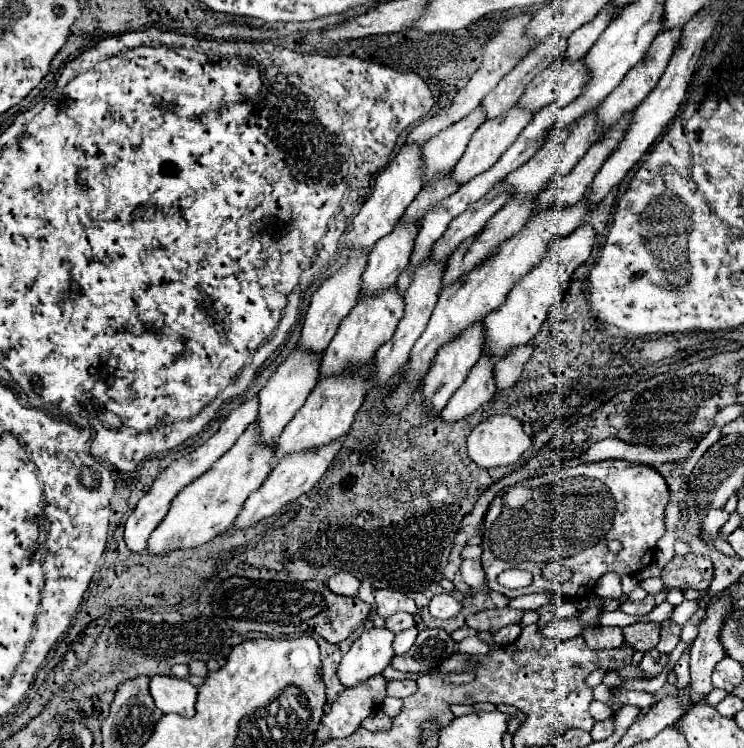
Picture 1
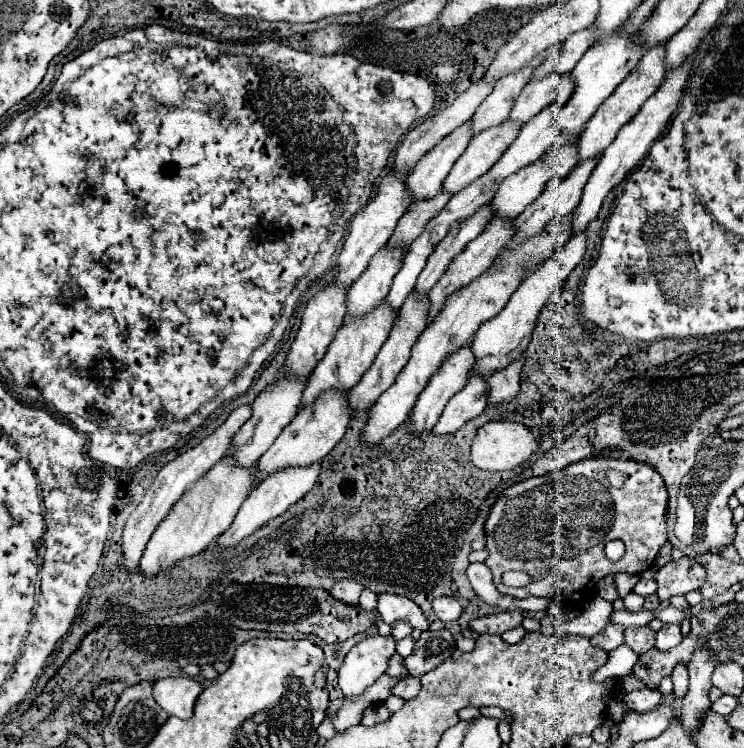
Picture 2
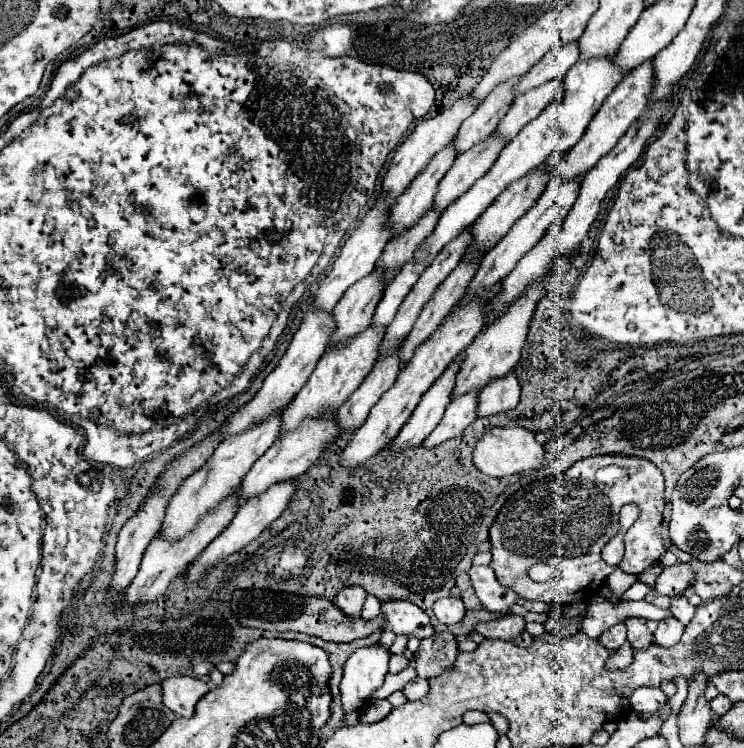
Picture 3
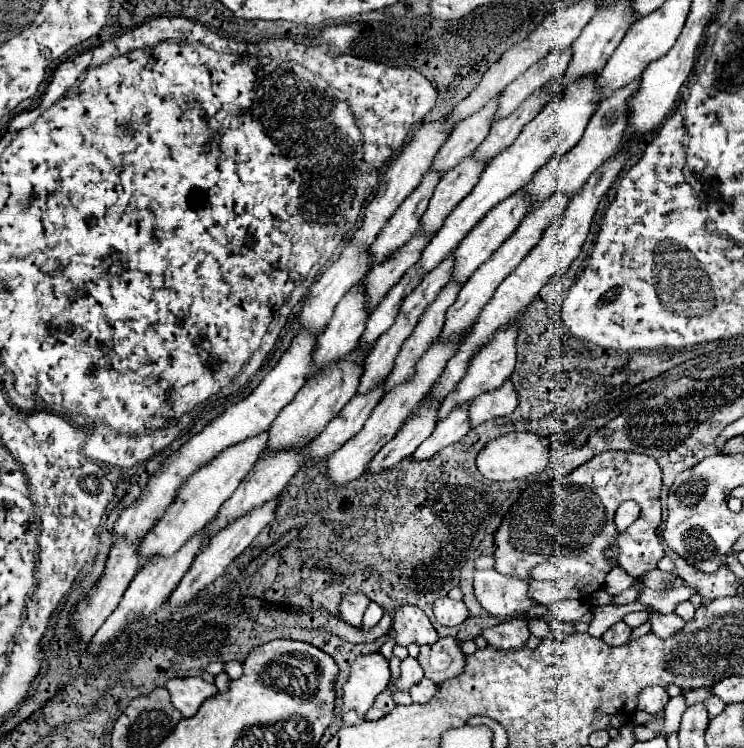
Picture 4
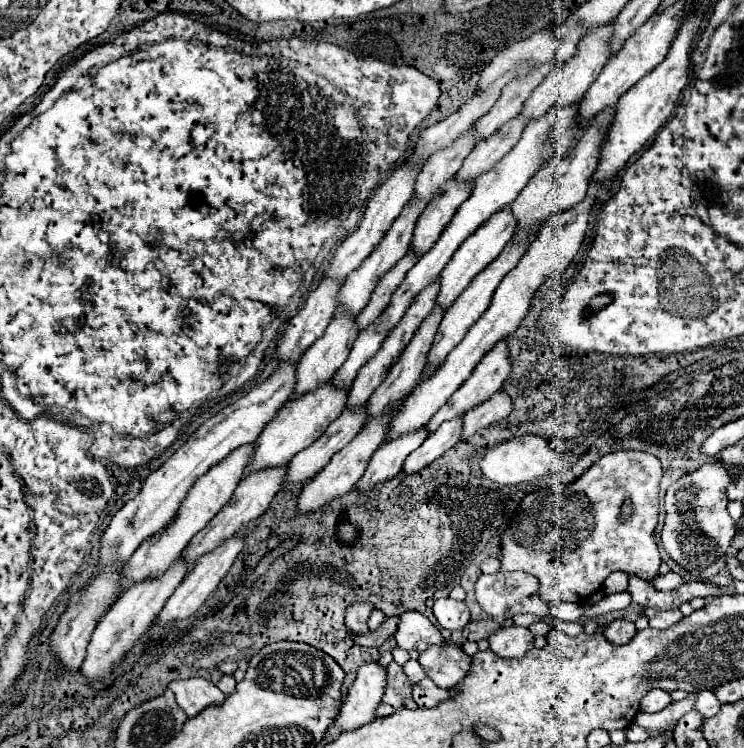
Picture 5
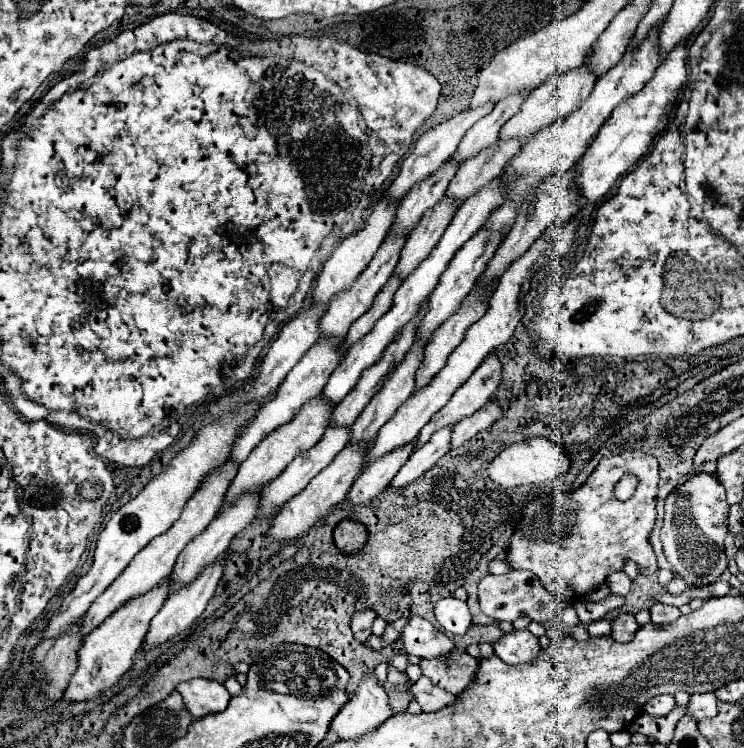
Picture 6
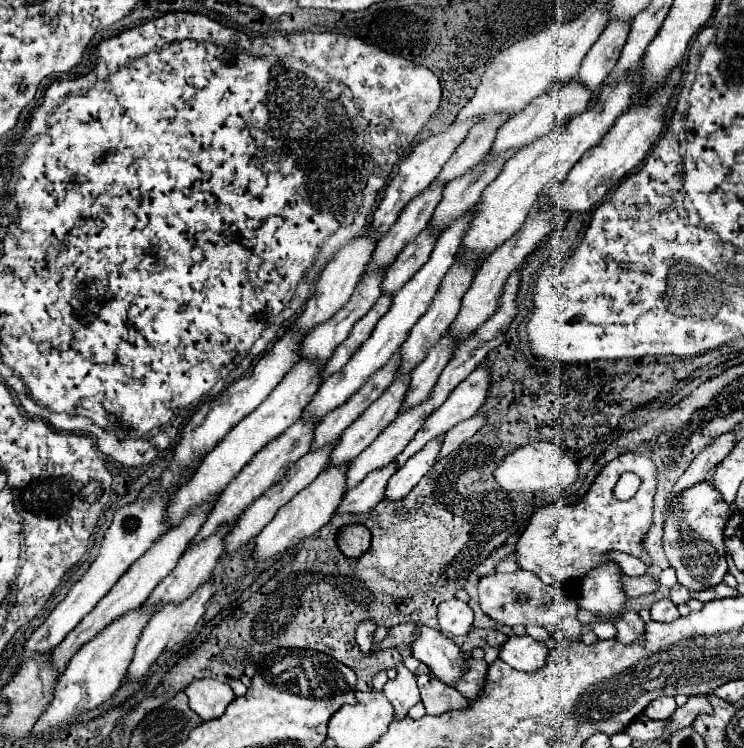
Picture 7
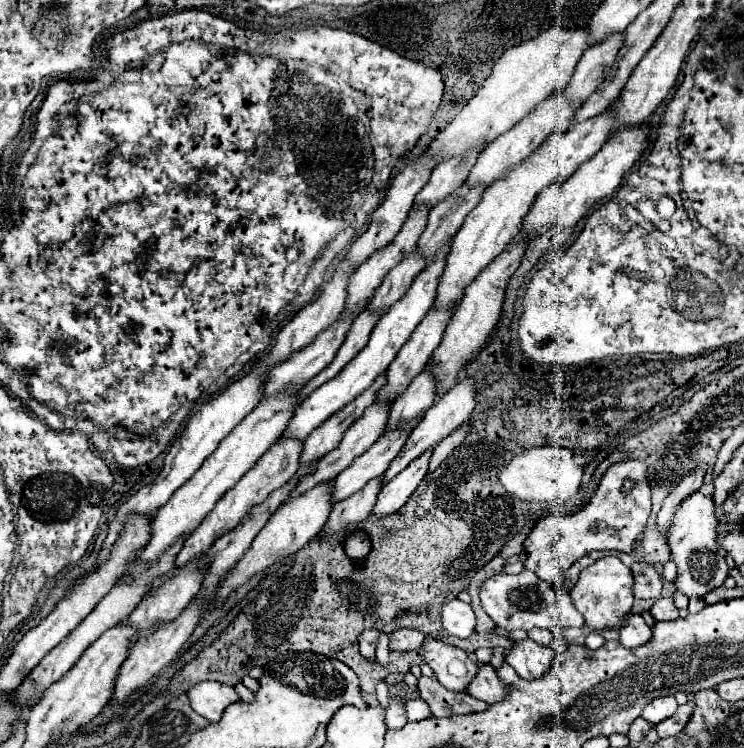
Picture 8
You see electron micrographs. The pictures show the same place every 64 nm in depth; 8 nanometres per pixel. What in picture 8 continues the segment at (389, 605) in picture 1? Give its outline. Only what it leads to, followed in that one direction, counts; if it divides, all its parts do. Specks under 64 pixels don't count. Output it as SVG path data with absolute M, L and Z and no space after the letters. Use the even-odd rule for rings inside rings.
M434 638L424 640L424 660L436 672L438 682L452 692L466 692L468 684L478 674L478 662L464 650L444 644Z

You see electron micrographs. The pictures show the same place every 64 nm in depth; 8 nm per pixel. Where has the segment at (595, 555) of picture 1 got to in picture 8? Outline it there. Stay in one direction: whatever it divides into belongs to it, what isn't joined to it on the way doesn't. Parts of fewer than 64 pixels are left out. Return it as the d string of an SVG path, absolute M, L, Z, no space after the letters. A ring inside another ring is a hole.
M622 460L608 468L602 476L598 490L594 492L590 504L586 504L580 512L572 516L564 514L548 514L540 518L540 522L530 532L524 548L528 558L524 568L532 570L540 580L554 582L560 574L564 574L578 558L594 552L594 550L618 550L632 552L638 538L644 532L650 514L650 486L646 468L638 460ZM626 480L634 482L630 492L624 492L622 486Z

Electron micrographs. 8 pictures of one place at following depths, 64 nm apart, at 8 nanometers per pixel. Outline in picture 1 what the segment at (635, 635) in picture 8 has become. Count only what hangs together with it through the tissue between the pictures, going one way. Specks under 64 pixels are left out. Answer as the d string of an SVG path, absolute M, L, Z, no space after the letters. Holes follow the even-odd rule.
M598 626L592 630L586 630L584 640L590 648L594 650L604 650L604 648L620 648L624 644L624 636L622 636L622 628L614 628L614 626Z

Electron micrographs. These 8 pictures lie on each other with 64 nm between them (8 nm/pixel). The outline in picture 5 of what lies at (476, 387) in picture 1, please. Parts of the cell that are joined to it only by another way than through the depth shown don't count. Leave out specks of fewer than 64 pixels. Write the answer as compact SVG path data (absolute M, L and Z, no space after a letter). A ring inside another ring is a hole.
M448 420L444 422L432 436L428 436L408 458L402 468L406 476L418 474L424 470L430 462L440 458L446 450L450 450L460 440L460 420Z

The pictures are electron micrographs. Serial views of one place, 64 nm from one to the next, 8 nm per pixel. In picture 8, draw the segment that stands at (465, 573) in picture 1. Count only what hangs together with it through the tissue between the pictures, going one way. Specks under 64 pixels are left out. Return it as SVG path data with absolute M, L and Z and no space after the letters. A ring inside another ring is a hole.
M522 570L518 576L498 574L488 578L480 590L480 600L482 600L484 612L494 620L494 624L508 632L516 628L522 628L528 632L532 628L564 630L564 628L584 626L584 618L576 612L576 608L572 608L570 604L572 600L568 592L562 590L560 586L540 580L534 572L528 572L528 570Z

